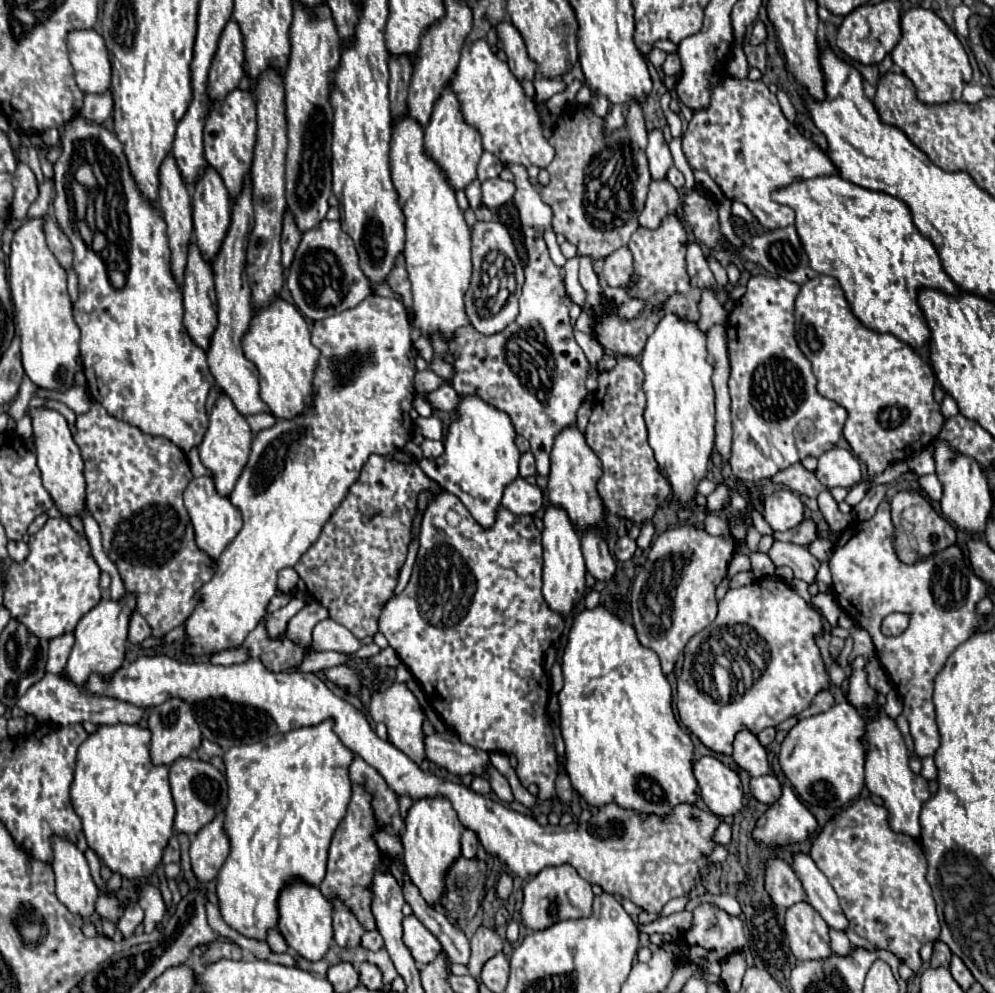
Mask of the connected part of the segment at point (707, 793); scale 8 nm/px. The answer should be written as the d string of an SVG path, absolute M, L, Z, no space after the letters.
M703 756L693 764L693 774L699 784L699 796L713 814L723 818L741 810L743 790L737 772L713 756Z

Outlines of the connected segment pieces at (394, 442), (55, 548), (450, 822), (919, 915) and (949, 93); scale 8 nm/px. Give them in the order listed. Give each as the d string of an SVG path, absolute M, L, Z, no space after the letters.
M369 294L359 306L315 322L311 344L321 350L313 374L315 394L311 406L291 420L277 418L271 428L255 434L249 462L231 492L231 502L243 514L243 526L219 556L215 576L199 590L201 602L185 620L187 646L197 656L231 650L243 644L247 634L255 630L265 616L265 606L275 596L277 572L295 566L301 554L319 538L331 512L347 496L355 478L359 478L359 470L367 458L371 454L387 456L393 450L401 450L407 440L411 440L413 422L409 412L415 396L413 376L417 370L409 316L397 298Z
M49 518L45 526L29 538L27 560L9 566L3 604L31 634L51 640L65 632L73 632L81 616L101 600L99 572L97 562L91 558L87 538L73 530L67 520Z
M445 796L435 798L419 798L411 804L405 816L405 832L401 836L403 842L403 862L413 884L421 890L423 898L431 906L439 906L439 898L445 892L443 878L447 868L461 856L461 830L457 812Z
M869 796L857 798L827 820L811 840L809 856L835 888L849 928L877 948L893 952L913 972L921 968L919 950L939 936L939 918L925 880L927 860L919 842L889 826L889 812Z
M925 8L907 10L901 18L901 30L903 30L903 36L897 42L897 46L893 48L891 58L907 74L907 78L913 82L913 86L917 90L917 98L925 104L941 104L941 102L949 102L951 98L961 100L961 90L971 80L971 64L969 64L969 58L967 58L963 44L955 36L955 32L935 12L925 10Z

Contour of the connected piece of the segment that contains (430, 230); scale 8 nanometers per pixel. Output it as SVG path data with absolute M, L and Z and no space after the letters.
M409 114L397 118L391 126L389 146L391 178L405 214L407 238L403 254L413 290L413 326L423 330L425 336L439 330L451 338L457 328L469 324L463 296L471 280L471 230L463 220L445 172L425 152L423 126Z

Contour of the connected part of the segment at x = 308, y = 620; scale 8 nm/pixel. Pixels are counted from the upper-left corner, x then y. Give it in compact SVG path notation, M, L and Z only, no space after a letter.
M311 602L307 604L301 612L297 612L287 626L287 636L295 642L299 642L301 646L311 646L311 630L317 622L329 618L329 612L323 604L319 602Z

